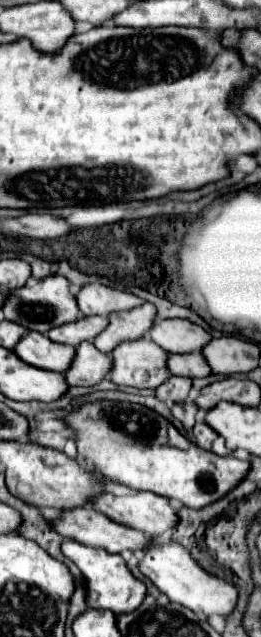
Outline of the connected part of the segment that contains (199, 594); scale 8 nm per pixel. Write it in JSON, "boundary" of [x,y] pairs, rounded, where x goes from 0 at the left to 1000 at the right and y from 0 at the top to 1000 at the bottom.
{"boundary":[[[594,852],[556,868],[556,878],[533,884],[533,890],[663,947],[693,947],[701,953],[716,953],[747,962],[762,959],[785,969],[808,969],[808,965],[870,969],[900,956],[900,947],[908,947],[900,918],[885,918],[862,909],[839,909],[831,903],[808,903],[801,896],[762,890],[762,884],[747,884],[747,878],[732,878],[732,868],[678,852],[655,852],[655,856]]]}

